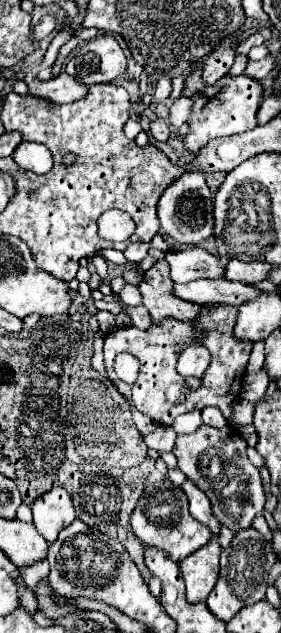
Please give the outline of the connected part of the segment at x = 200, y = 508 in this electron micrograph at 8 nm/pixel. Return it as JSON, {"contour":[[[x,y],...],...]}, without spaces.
{"contour":[[[186,480],[186,482],[182,484],[182,490],[186,492],[186,496],[188,496],[188,500],[190,500],[190,514],[192,514],[198,522],[202,522],[204,526],[208,526],[214,536],[218,536],[218,532],[220,532],[220,522],[216,522],[216,516],[212,514],[212,508],[210,508],[212,504],[208,502],[208,496],[206,496],[204,492],[200,492],[190,480]]]}

